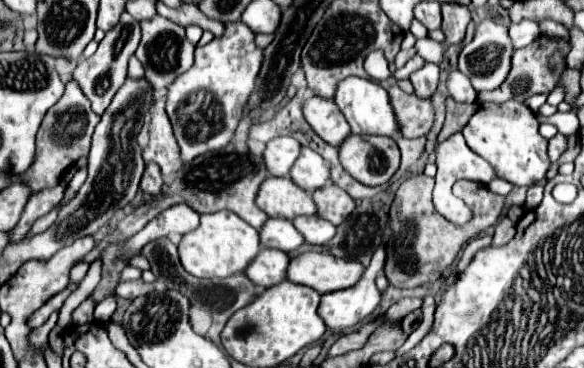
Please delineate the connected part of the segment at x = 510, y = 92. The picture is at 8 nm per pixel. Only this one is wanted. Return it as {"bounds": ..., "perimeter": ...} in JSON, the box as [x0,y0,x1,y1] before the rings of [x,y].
{"bounds":[478,36,564,104],"perimeter":[[[540,36],[538,40],[534,40],[526,48],[514,50],[514,54],[512,54],[512,70],[510,70],[510,76],[504,80],[502,88],[496,88],[494,92],[480,92],[478,94],[478,102],[494,102],[494,104],[502,104],[502,102],[508,102],[508,100],[520,100],[520,102],[524,102],[532,94],[540,94],[540,92],[548,94],[550,90],[554,90],[556,80],[558,80],[560,72],[564,70],[564,66],[558,68],[558,70],[550,70],[548,68],[550,54],[556,50],[556,46],[558,44],[554,40],[550,40],[546,36]]]}

